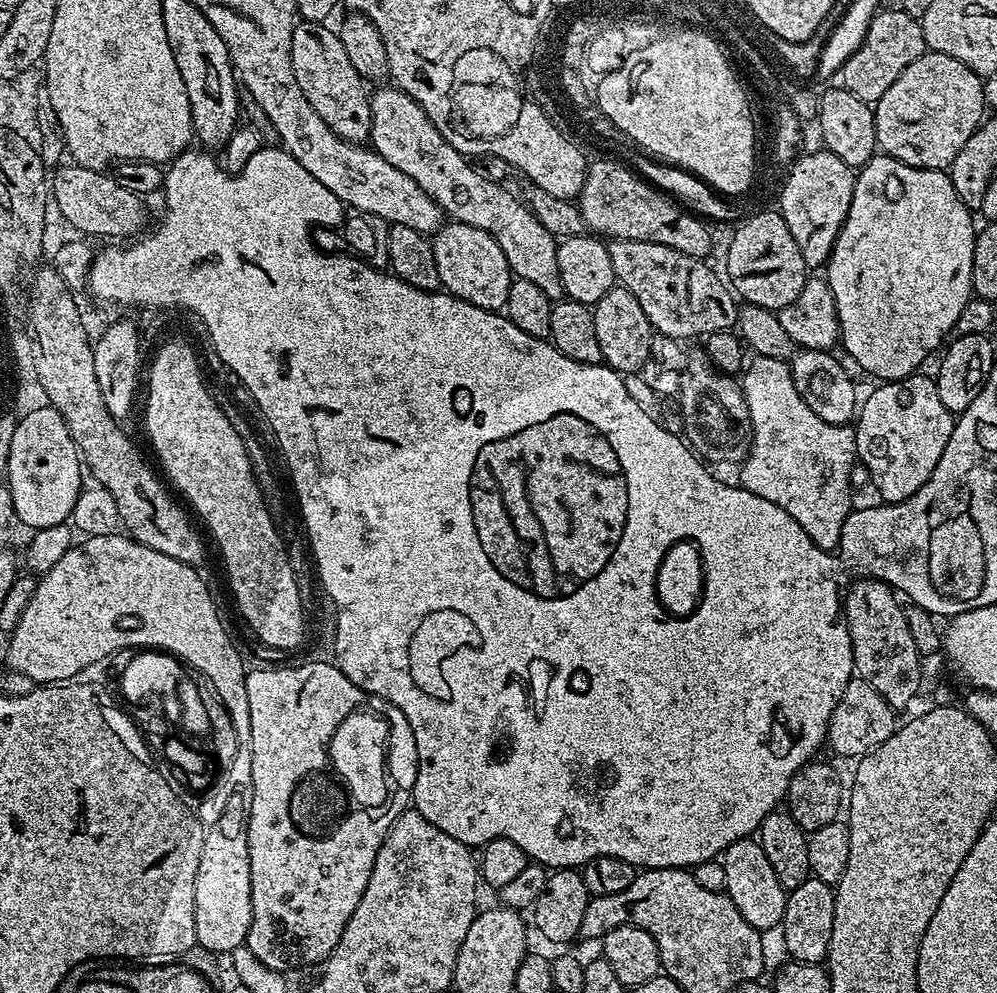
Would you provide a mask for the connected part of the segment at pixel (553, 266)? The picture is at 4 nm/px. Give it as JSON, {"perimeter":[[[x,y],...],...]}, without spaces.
{"perimeter":[[[387,87],[380,88],[377,92],[373,91],[370,96],[372,102],[370,144],[374,151],[382,158],[386,158],[386,162],[390,162],[390,166],[398,166],[398,170],[402,170],[402,174],[410,174],[410,178],[414,178],[414,182],[418,182],[418,186],[422,186],[422,190],[426,194],[430,194],[430,198],[434,198],[434,202],[443,210],[445,217],[451,218],[457,224],[478,226],[478,230],[489,232],[494,238],[494,242],[498,242],[498,246],[502,246],[502,254],[506,254],[506,262],[510,266],[513,277],[526,282],[534,282],[534,286],[538,286],[538,290],[542,290],[542,294],[546,294],[548,299],[553,302],[561,299],[564,296],[564,287],[562,278],[558,274],[557,237],[552,236],[550,230],[546,230],[546,226],[542,226],[542,222],[538,222],[538,218],[534,218],[528,205],[520,199],[515,191],[507,192],[504,189],[507,187],[503,183],[485,178],[470,163],[469,157],[454,150],[454,146],[450,146],[446,142],[446,138],[442,138],[442,134],[438,134],[438,130],[430,122],[430,118],[426,118],[422,106],[418,106],[414,102],[414,98],[406,95],[401,88]]]}

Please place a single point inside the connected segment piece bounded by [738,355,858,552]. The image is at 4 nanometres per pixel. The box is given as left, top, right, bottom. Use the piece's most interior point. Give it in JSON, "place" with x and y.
{"place":[795,460]}

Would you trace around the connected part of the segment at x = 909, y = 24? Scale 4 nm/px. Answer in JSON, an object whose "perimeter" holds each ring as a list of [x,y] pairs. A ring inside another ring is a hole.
{"perimeter":[[[899,7],[886,8],[873,17],[861,45],[854,50],[854,54],[846,60],[838,73],[839,83],[847,92],[873,106],[878,98],[882,98],[882,94],[886,94],[886,90],[890,90],[890,86],[894,86],[894,81],[902,75],[902,70],[906,70],[910,62],[917,60],[926,51],[919,19],[906,14]]]}

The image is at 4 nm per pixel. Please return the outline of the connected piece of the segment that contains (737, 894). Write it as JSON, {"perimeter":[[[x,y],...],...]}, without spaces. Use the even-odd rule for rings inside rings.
{"perimeter":[[[759,839],[734,842],[722,853],[722,863],[726,870],[724,892],[734,902],[734,906],[738,906],[738,914],[742,914],[742,918],[746,918],[746,922],[750,922],[750,926],[754,926],[761,934],[767,933],[767,928],[779,929],[784,922],[788,892],[782,882],[778,882]]]}

